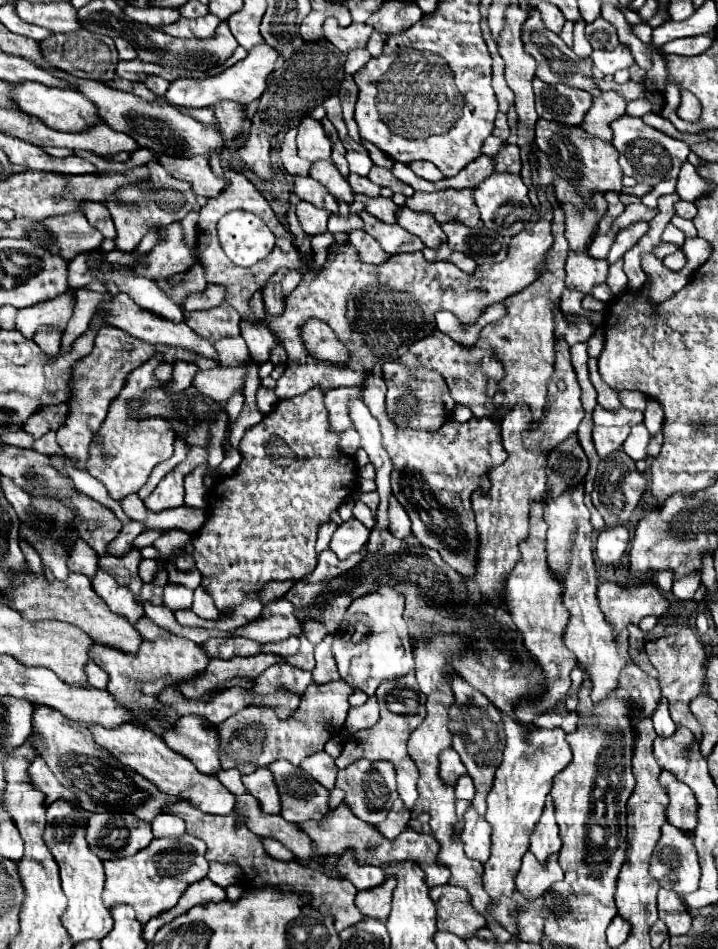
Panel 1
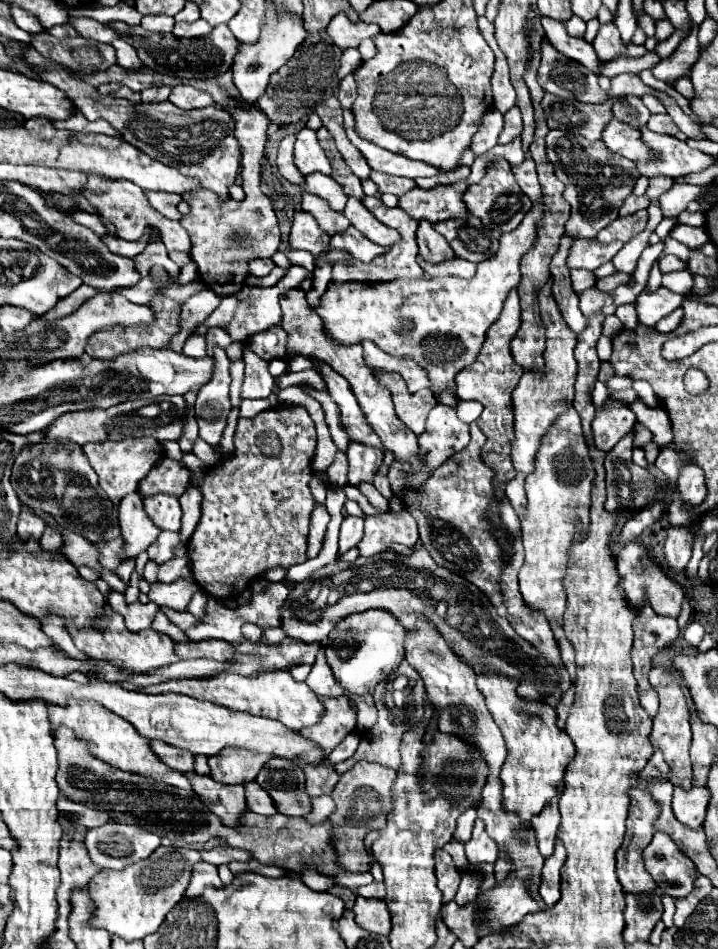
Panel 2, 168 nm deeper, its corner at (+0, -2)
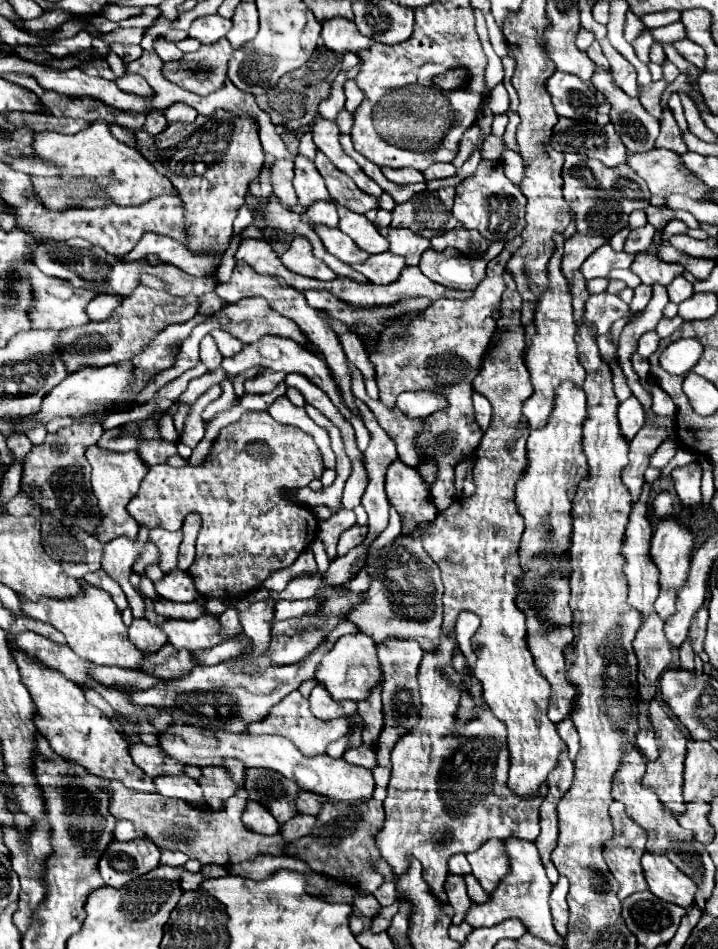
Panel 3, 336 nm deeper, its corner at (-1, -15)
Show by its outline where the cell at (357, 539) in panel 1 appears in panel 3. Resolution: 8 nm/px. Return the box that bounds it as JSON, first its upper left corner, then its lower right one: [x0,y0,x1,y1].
[337,526,367,556]

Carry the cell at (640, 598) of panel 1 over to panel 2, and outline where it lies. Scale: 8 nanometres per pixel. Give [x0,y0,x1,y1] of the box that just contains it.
[616,541,684,619]

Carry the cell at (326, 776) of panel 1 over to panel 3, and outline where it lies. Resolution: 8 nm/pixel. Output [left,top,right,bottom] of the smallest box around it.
[295,792,321,816]

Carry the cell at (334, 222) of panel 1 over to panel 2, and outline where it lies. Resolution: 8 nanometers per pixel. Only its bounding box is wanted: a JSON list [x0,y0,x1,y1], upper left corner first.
[330,225,388,263]

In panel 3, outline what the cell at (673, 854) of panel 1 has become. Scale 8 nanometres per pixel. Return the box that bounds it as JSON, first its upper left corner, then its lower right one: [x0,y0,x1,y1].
[641,852,697,908]

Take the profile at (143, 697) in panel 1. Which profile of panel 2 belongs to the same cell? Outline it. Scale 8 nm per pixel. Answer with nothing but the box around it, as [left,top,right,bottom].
[68,607,180,671]

